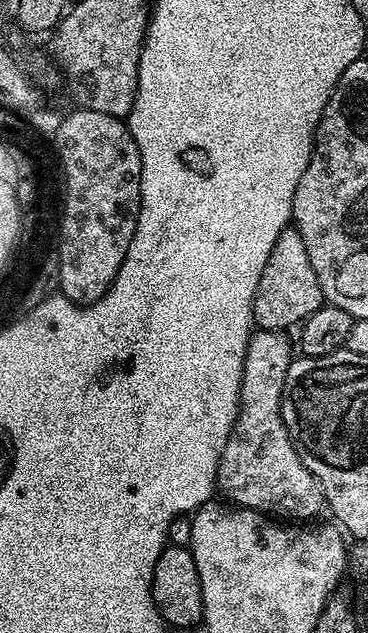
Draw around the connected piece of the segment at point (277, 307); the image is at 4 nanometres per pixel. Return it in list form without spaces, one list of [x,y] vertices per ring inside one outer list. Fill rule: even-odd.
[[[287,226],[280,233],[274,249],[263,267],[262,277],[258,282],[258,290],[255,291],[253,300],[253,323],[264,330],[284,330],[293,325],[299,325],[306,317],[322,308],[325,304],[324,292],[318,282],[314,268],[310,265],[310,258],[306,252],[305,240],[294,226]]]

